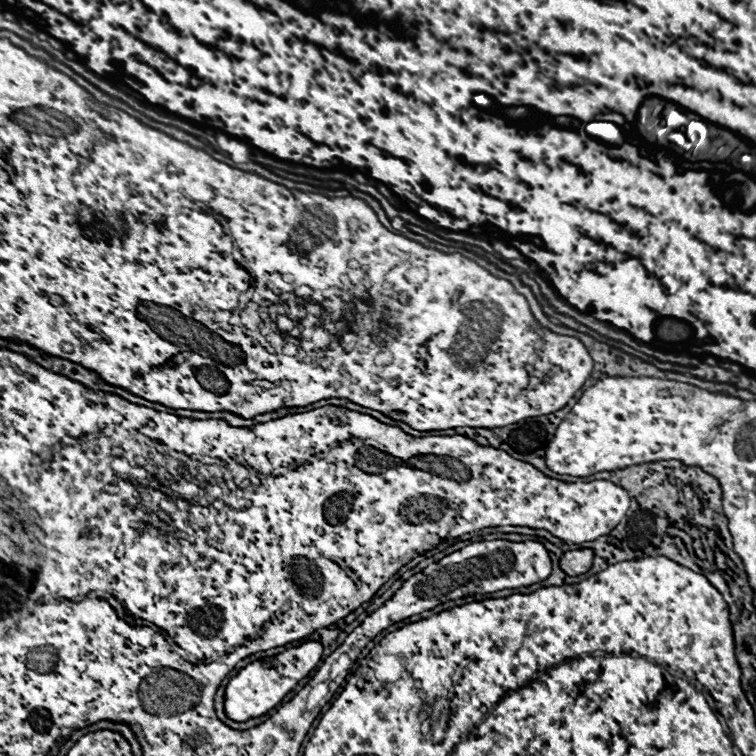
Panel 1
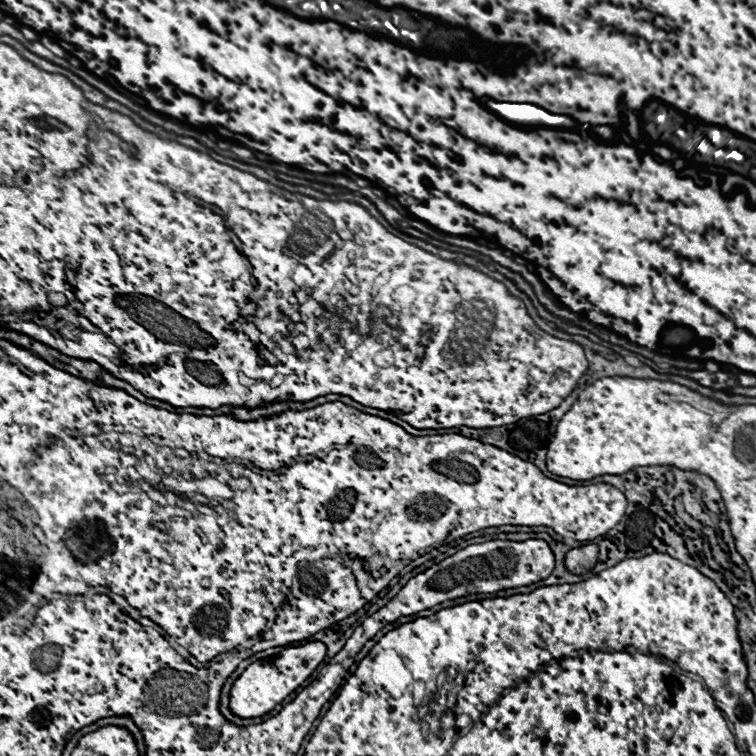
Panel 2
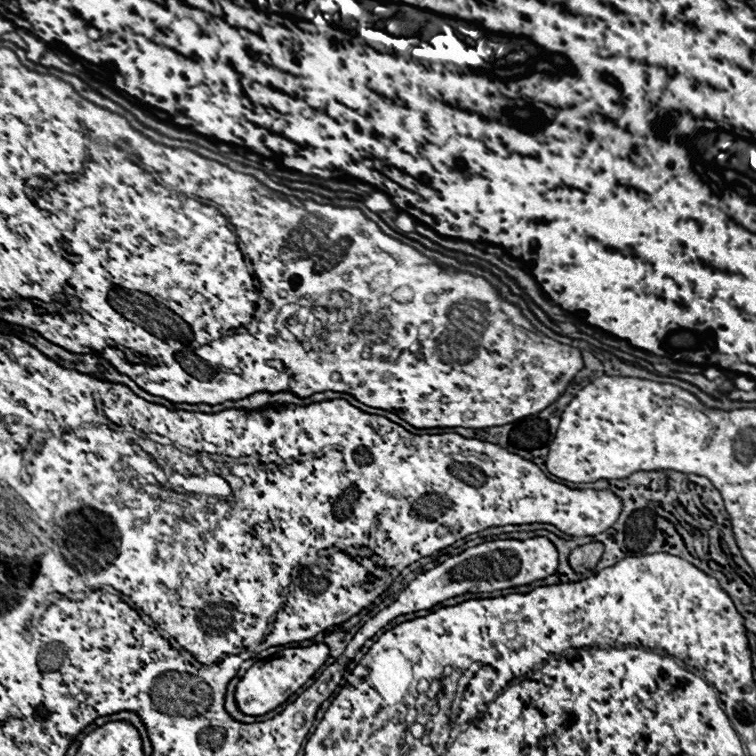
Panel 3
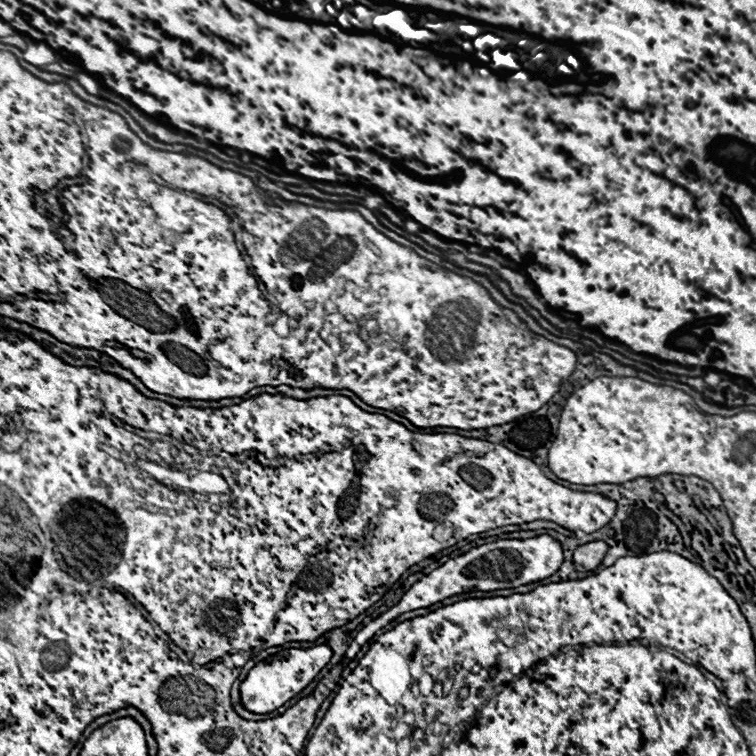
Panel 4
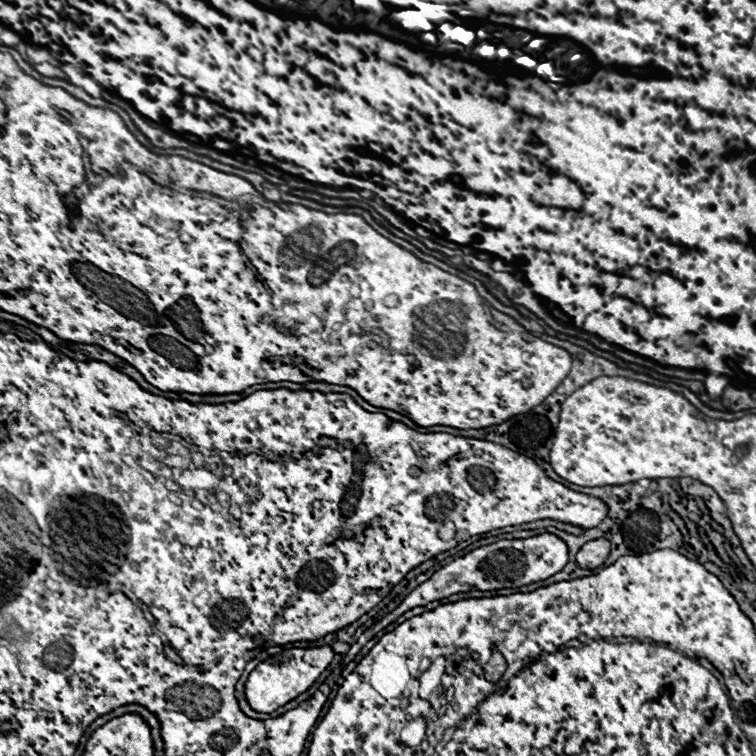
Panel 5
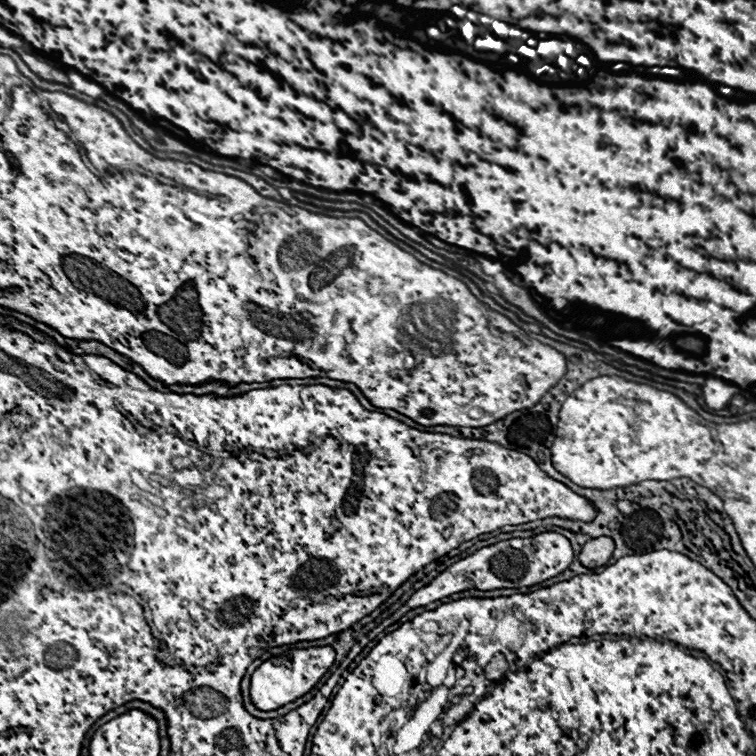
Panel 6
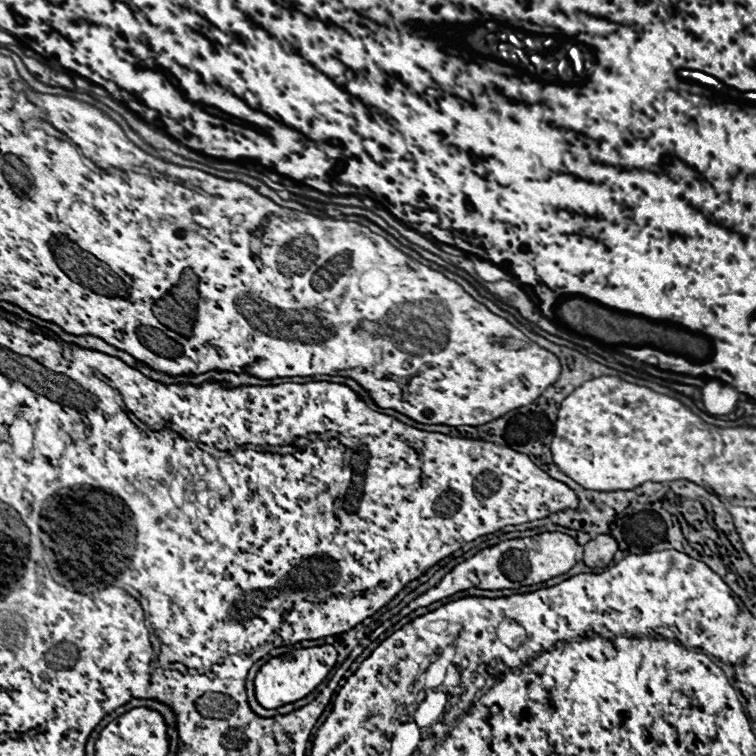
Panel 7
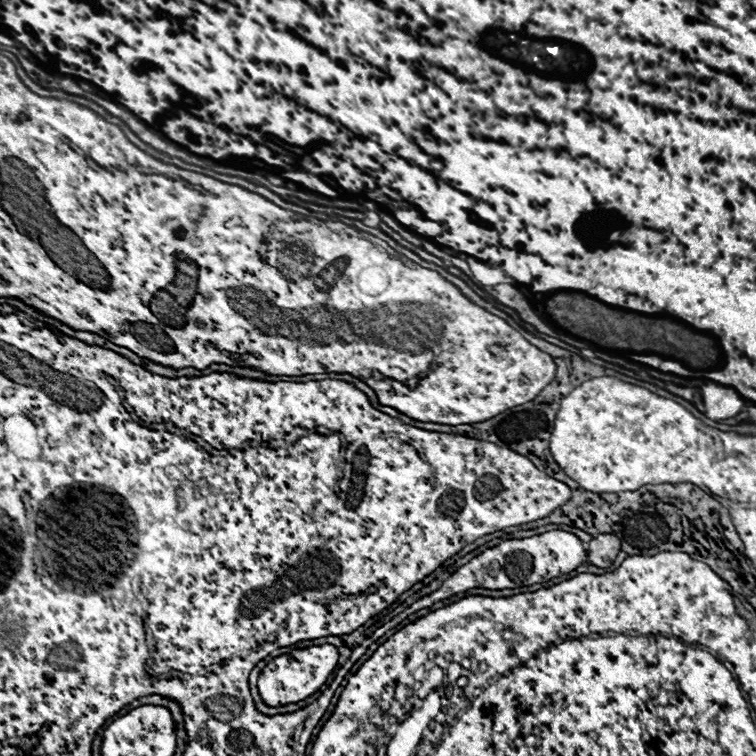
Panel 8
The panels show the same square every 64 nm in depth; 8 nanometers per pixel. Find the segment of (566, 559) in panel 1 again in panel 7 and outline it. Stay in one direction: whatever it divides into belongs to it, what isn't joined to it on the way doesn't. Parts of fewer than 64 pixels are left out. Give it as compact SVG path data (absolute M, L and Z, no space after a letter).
M600 534L584 546L582 562L592 568L604 568L612 562L616 550L618 550L618 542L608 534Z

